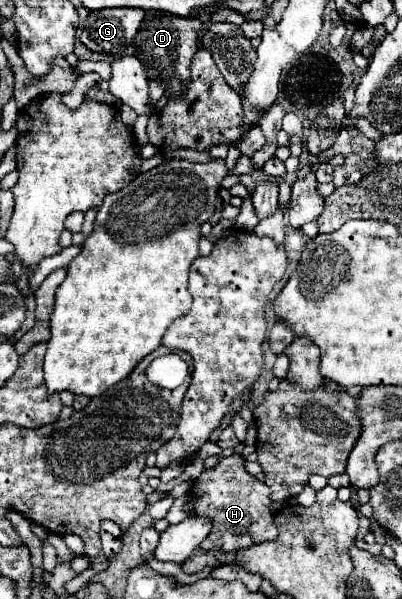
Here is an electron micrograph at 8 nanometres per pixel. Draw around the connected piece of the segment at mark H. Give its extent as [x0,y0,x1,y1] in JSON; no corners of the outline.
[191,456,277,550]

